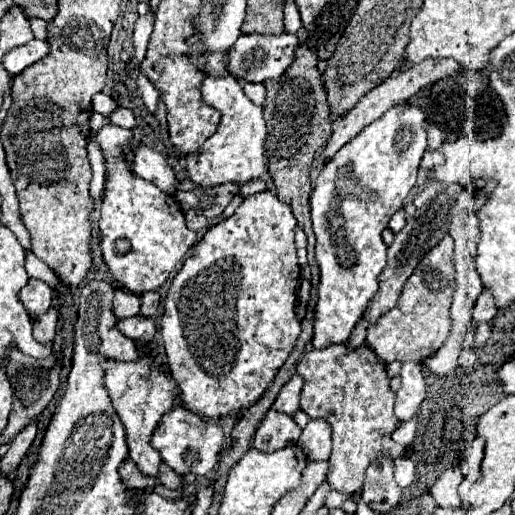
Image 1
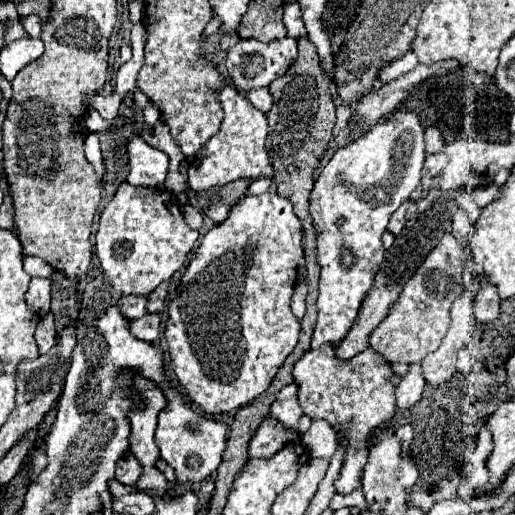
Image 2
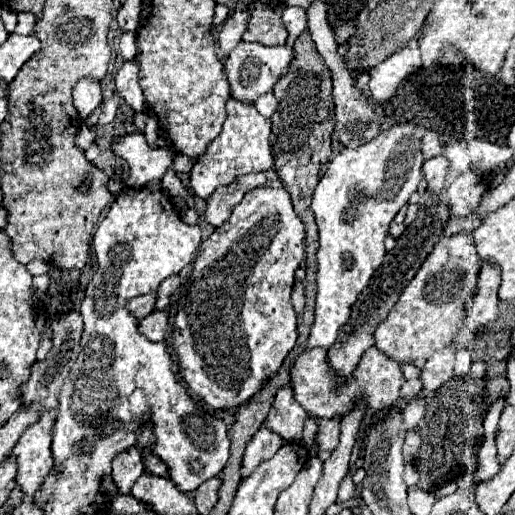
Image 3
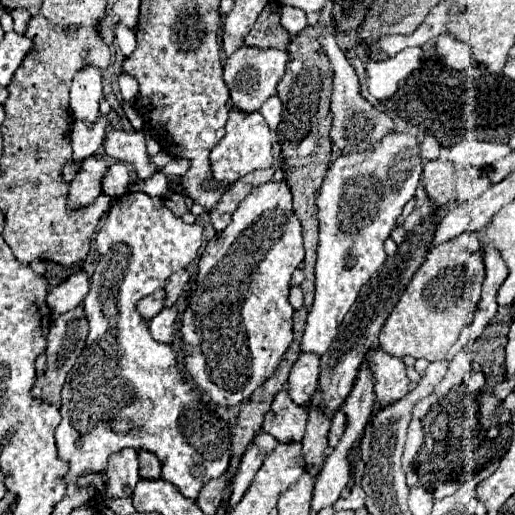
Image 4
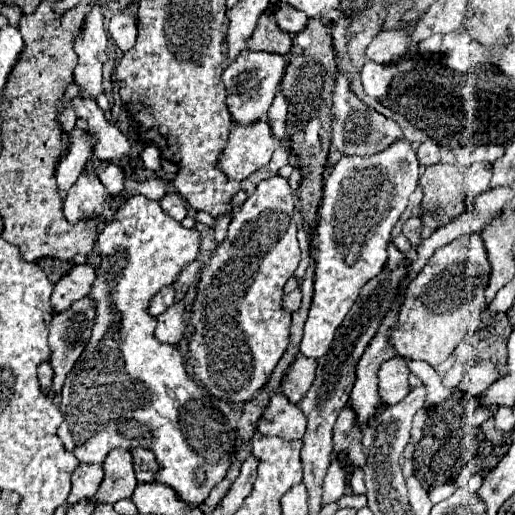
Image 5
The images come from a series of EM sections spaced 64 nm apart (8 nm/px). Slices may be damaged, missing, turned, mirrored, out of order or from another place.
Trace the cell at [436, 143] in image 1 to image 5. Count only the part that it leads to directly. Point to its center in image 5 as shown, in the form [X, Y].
[428, 153]

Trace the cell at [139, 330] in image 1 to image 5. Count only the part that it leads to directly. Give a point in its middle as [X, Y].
[171, 327]

